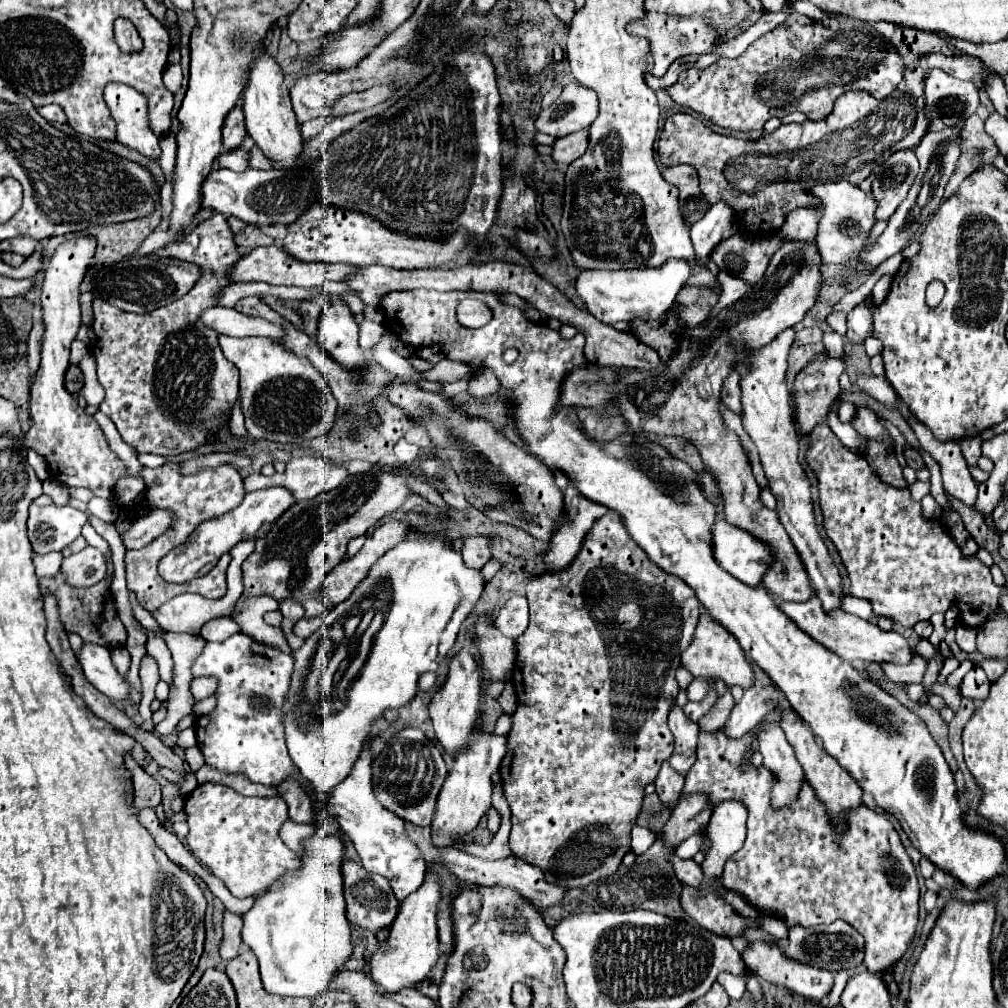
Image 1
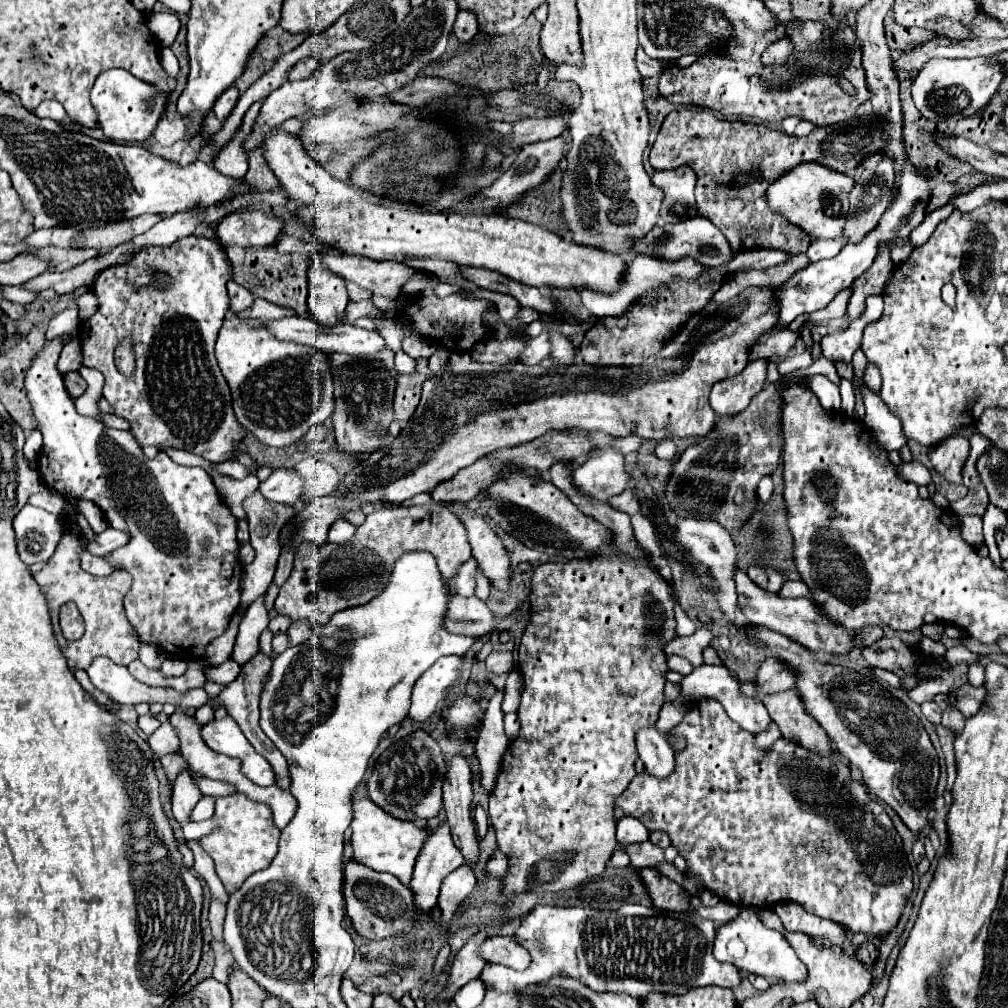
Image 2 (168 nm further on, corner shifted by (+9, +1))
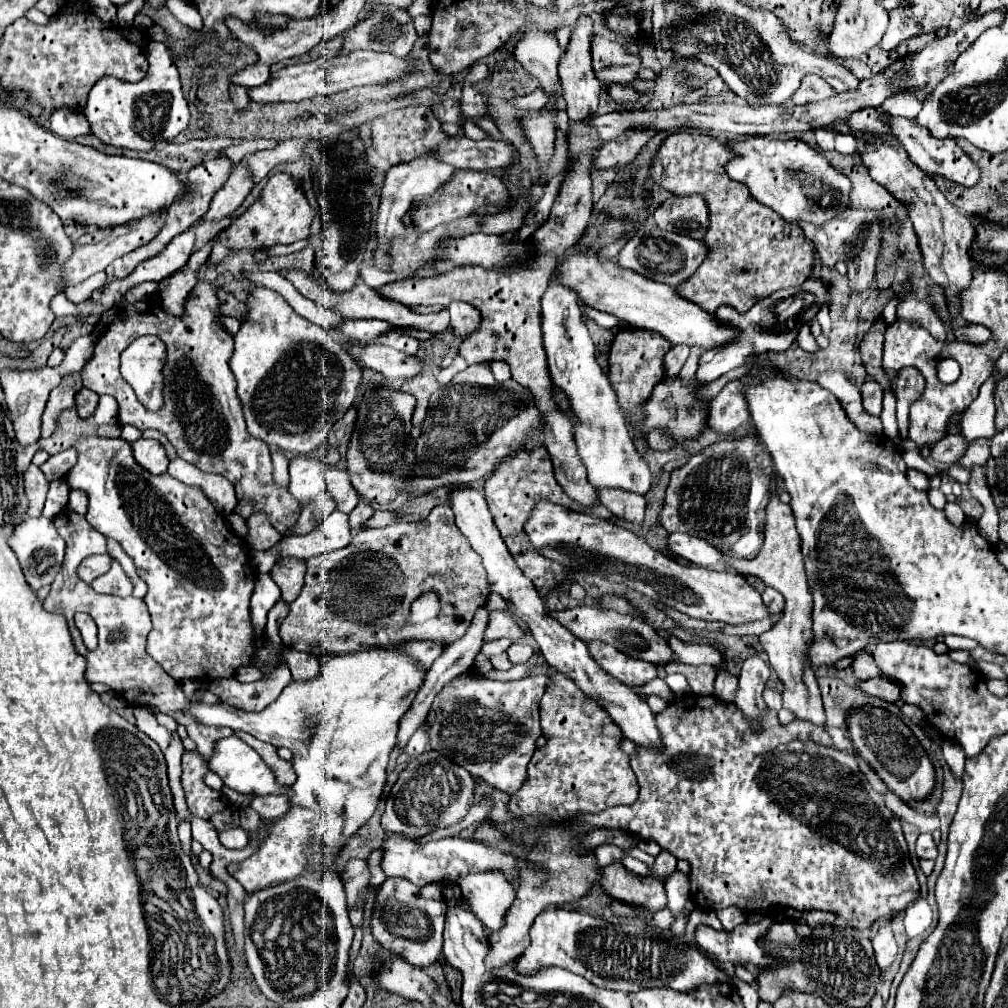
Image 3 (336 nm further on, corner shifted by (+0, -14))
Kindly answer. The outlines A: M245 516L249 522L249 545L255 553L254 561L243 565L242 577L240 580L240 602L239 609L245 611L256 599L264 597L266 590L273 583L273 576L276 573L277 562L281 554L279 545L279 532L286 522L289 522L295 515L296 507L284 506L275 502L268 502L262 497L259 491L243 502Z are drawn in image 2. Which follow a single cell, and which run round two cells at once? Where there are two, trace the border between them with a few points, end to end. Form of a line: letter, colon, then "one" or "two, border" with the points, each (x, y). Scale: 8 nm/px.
A: one

